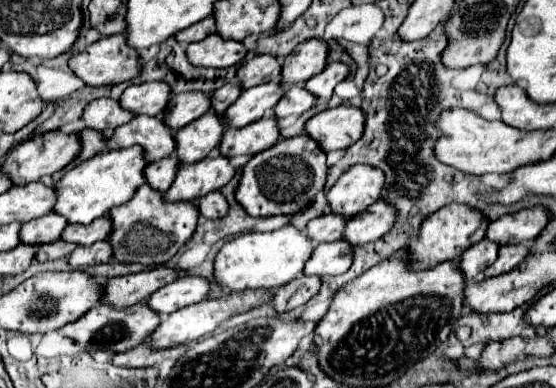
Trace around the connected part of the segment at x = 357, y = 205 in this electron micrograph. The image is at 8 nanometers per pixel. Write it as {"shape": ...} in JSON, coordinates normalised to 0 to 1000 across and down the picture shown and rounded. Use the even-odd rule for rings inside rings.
{"shape":[[[637,425],[586,492],[590,539],[612,559],[637,559],[683,508],[687,482],[691,446],[683,446],[683,436]]]}

